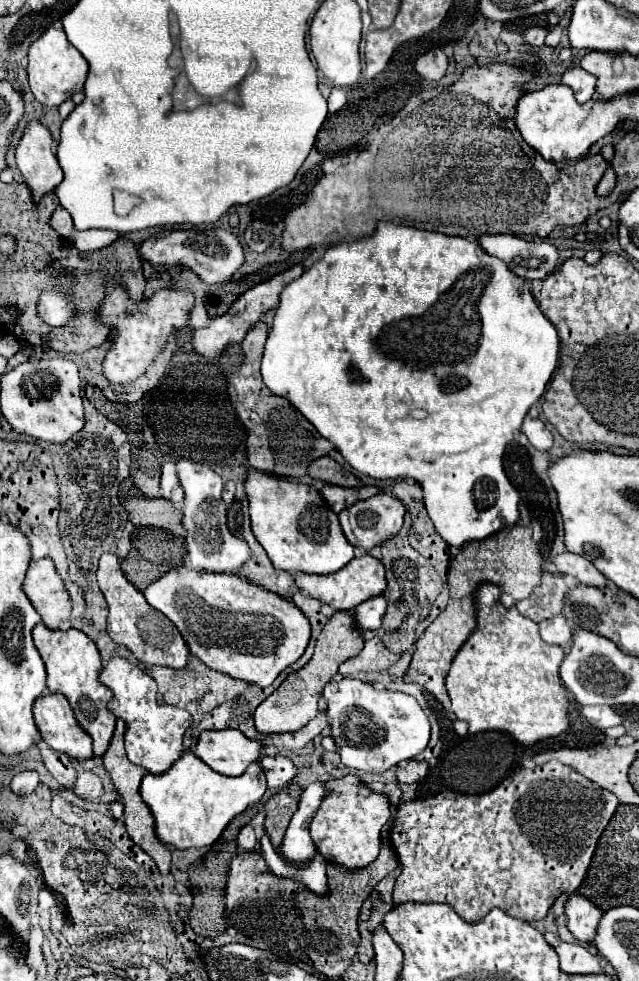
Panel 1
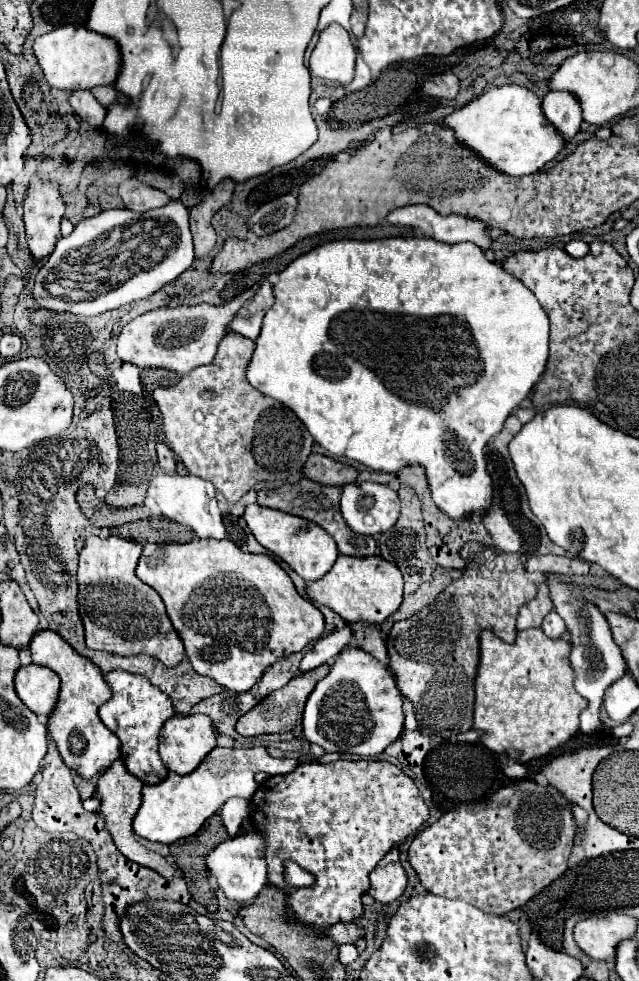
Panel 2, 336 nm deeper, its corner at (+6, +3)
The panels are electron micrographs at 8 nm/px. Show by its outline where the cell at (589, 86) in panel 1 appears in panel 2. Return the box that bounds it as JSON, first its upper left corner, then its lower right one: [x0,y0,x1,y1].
[542,90,582,140]

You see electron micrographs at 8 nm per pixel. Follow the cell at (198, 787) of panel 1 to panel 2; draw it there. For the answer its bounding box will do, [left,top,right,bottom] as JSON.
[134,746,298,844]

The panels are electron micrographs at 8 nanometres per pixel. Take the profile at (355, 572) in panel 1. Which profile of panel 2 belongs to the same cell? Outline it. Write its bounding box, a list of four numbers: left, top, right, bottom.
[306,556,402,624]

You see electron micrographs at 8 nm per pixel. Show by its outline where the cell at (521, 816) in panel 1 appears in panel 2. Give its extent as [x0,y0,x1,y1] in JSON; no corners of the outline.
[408,780,576,914]

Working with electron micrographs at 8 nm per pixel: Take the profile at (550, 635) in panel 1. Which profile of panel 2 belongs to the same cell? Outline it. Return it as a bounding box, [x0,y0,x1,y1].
[542,612,564,638]

